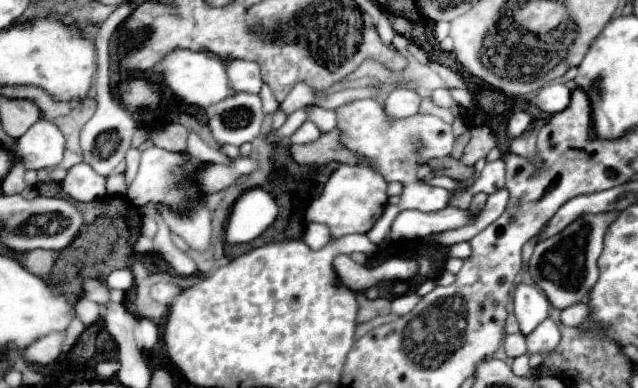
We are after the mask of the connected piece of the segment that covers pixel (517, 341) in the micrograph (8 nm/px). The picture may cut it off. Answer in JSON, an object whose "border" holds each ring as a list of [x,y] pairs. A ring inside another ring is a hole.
{"border":[[[508,334],[506,340],[504,340],[504,344],[506,344],[508,358],[516,358],[516,356],[526,354],[526,340],[524,340],[522,334],[516,334],[516,336],[510,336]]]}

